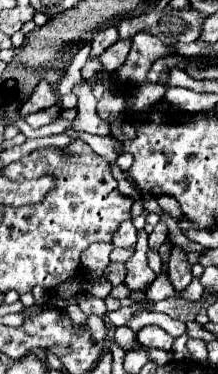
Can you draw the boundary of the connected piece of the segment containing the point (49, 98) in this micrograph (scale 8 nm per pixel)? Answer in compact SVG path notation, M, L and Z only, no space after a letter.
M42 80L42 82L36 86L36 90L32 92L32 96L24 102L24 106L20 108L20 112L22 112L22 116L24 116L24 114L30 114L30 112L38 112L38 110L50 108L50 106L54 106L56 102L58 102L56 92L52 90L52 86L50 86L46 80Z

